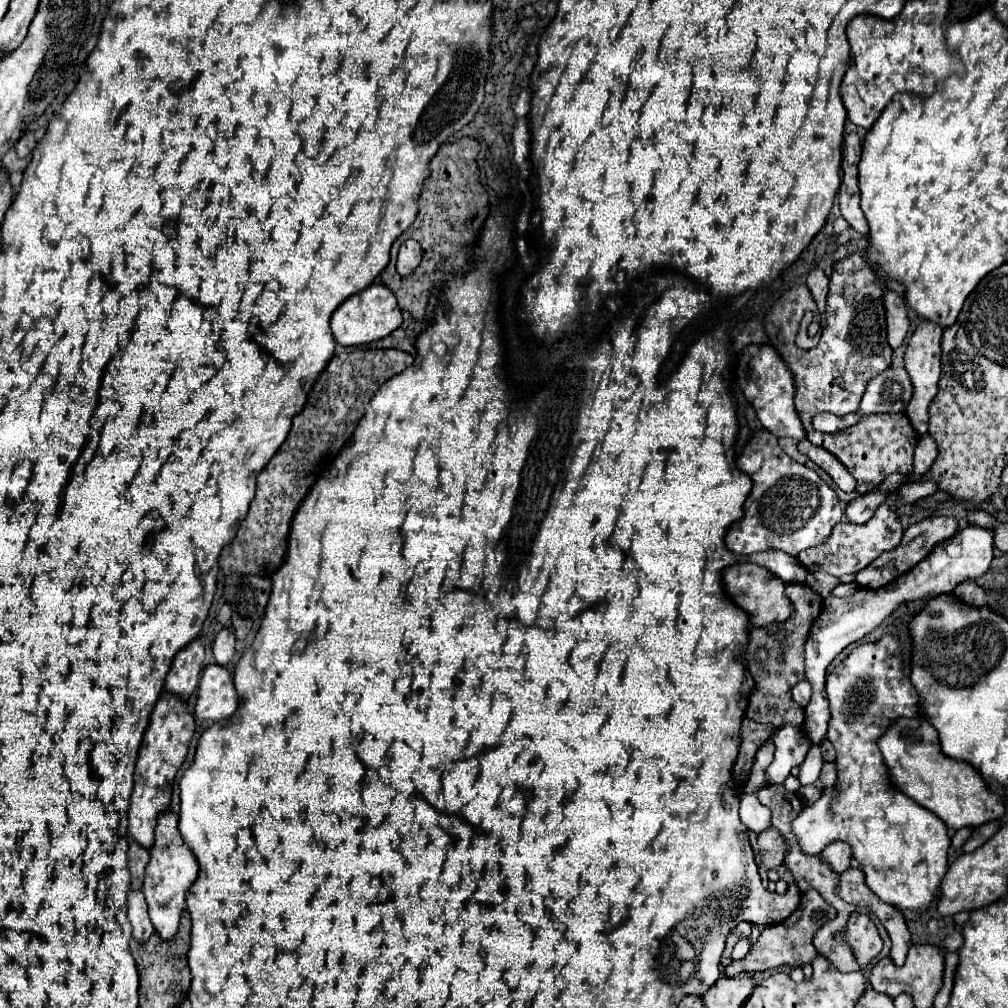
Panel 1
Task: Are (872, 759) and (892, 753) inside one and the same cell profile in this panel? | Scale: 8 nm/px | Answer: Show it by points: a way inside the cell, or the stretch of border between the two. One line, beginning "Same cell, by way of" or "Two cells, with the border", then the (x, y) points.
Two cells, with the border (921, 717), (897, 719), (887, 729), (887, 732), (879, 738), (878, 742), (891, 778), (891, 783), (899, 791), (907, 795), (907, 797), (917, 802)

